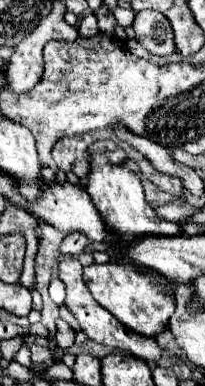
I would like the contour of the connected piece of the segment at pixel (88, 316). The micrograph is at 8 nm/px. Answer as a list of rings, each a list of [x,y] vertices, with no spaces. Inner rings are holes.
[[[61,258],[61,262],[59,262],[59,278],[61,278],[61,282],[65,284],[66,288],[65,305],[70,312],[73,312],[73,316],[79,320],[81,330],[91,340],[95,340],[99,344],[105,344],[105,346],[111,346],[111,348],[127,350],[133,356],[137,356],[137,358],[141,358],[141,360],[145,360],[149,364],[155,364],[161,358],[161,348],[157,346],[157,342],[153,338],[133,334],[129,328],[121,326],[121,322],[117,322],[117,318],[113,318],[113,314],[109,314],[105,308],[101,308],[95,302],[95,298],[91,296],[91,292],[87,290],[85,282],[83,282],[83,266],[81,266],[81,262],[77,258]]]

